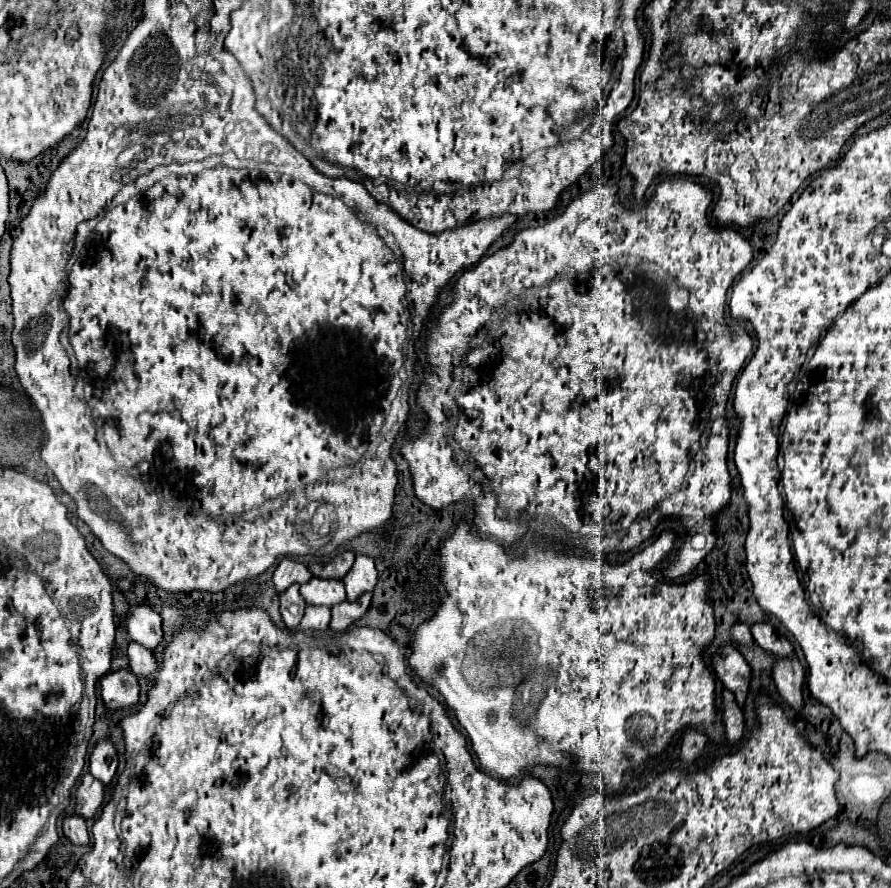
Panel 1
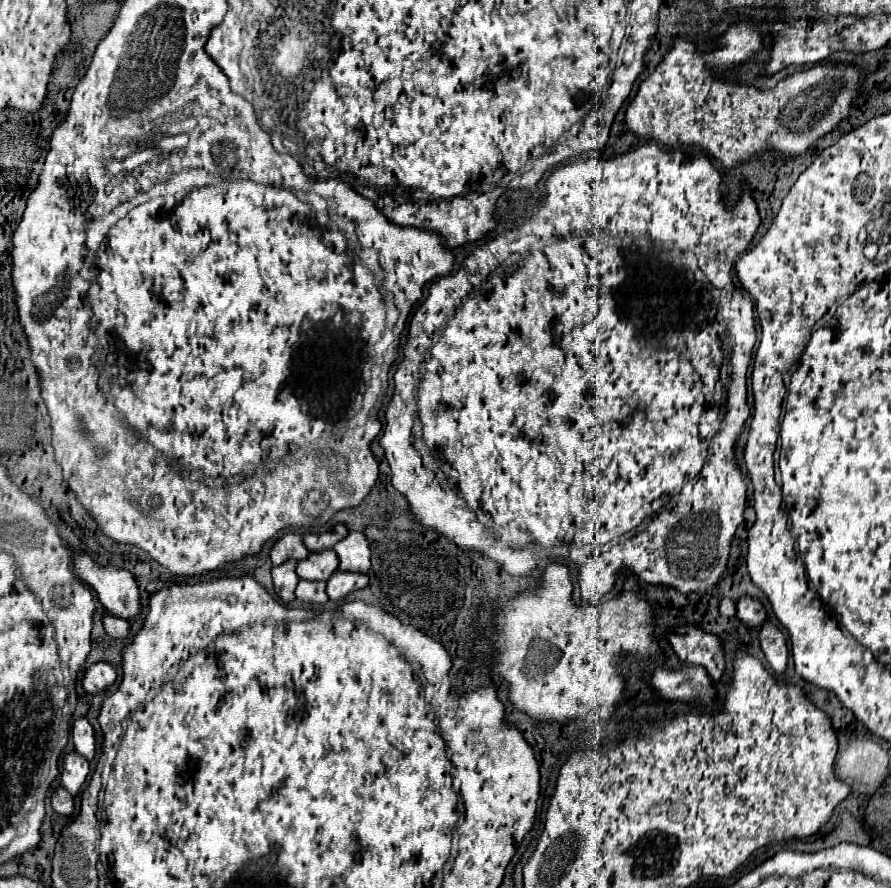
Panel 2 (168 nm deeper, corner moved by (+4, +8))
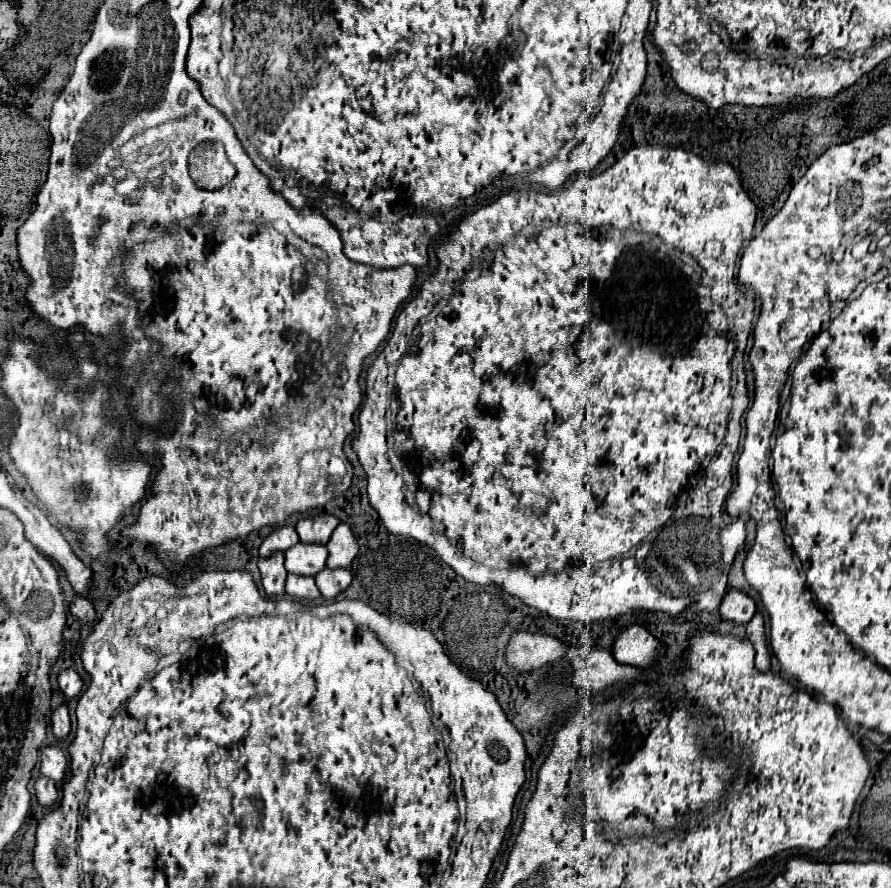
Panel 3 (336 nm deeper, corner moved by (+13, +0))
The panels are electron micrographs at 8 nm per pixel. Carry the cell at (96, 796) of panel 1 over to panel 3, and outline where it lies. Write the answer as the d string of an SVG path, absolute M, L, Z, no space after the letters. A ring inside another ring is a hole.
M43 746L39 750L39 756L41 756L39 764L41 774L61 784L67 776L67 756L63 754L63 750L59 746Z

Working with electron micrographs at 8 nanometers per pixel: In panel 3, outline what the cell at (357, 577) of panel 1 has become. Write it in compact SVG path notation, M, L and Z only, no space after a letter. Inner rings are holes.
M341 522L333 530L333 534L327 542L327 548L329 548L329 558L327 558L329 568L349 568L353 558L359 552L357 540L345 522Z

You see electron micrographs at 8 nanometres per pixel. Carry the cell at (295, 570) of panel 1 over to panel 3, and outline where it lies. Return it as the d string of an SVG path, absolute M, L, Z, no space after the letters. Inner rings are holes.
M293 524L279 526L279 528L275 528L275 530L263 540L263 544L259 546L259 556L263 558L265 554L271 554L271 552L283 552L283 550L287 550L289 546L295 546L297 542L299 542L299 538L297 538L297 532L295 532L295 526L293 526Z

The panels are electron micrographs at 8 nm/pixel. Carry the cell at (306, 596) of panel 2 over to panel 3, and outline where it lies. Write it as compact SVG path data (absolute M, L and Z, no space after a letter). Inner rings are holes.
M287 574L285 592L289 596L307 598L307 600L313 600L313 598L319 598L321 596L321 592L315 586L315 580L311 576L297 576L297 574Z

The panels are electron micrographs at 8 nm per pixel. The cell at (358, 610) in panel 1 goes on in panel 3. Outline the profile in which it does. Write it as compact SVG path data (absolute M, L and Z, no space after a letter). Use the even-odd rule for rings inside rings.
M325 568L321 570L317 576L315 576L315 584L317 588L321 590L323 598L331 600L335 598L339 592L343 592L349 584L351 584L353 576L351 576L351 570L331 570L331 568Z

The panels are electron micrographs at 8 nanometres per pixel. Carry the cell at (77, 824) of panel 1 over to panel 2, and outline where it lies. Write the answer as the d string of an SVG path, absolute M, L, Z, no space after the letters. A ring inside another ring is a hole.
M58 786L52 794L52 808L54 812L58 812L64 818L70 818L74 814L74 798L70 794L66 794L66 790L62 786Z

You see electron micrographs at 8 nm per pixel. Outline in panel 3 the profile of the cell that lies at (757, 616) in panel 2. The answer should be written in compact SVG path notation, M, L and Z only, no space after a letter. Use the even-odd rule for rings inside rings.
M729 588L721 600L719 614L723 620L731 620L735 624L747 624L755 614L755 600L743 590Z

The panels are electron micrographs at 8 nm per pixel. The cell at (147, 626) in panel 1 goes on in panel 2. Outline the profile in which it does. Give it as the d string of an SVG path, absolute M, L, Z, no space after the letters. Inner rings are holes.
M86 552L74 556L74 568L78 576L98 592L98 600L110 616L130 622L138 620L142 604L134 574L112 566L98 566Z

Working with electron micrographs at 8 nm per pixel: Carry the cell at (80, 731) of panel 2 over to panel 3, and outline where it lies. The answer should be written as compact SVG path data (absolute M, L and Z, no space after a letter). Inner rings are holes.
M65 704L57 706L57 708L49 714L49 722L51 722L51 730L53 730L53 734L55 734L59 740L65 738L65 736L69 734L69 730L71 730L71 720L69 720L67 706L65 706Z

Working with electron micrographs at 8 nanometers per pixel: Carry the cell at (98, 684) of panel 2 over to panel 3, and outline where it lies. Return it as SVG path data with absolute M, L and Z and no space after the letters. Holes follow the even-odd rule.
M73 668L59 672L57 682L59 682L61 692L63 692L67 698L73 698L73 696L79 696L79 694L81 694L83 680L81 680L81 676L79 676L79 674L77 674Z

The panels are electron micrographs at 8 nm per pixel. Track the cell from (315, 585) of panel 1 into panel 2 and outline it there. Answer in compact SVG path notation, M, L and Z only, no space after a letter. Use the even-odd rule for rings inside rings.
M326 550L322 554L310 554L296 566L296 574L302 580L310 582L328 582L336 570L338 570L338 556L334 550Z

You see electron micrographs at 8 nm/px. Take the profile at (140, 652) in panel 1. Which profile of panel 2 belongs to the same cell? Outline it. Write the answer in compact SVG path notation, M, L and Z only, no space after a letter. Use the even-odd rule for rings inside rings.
M104 616L104 626L106 626L106 632L108 636L116 638L116 640L124 640L130 636L130 624L122 618L114 618L114 616Z

